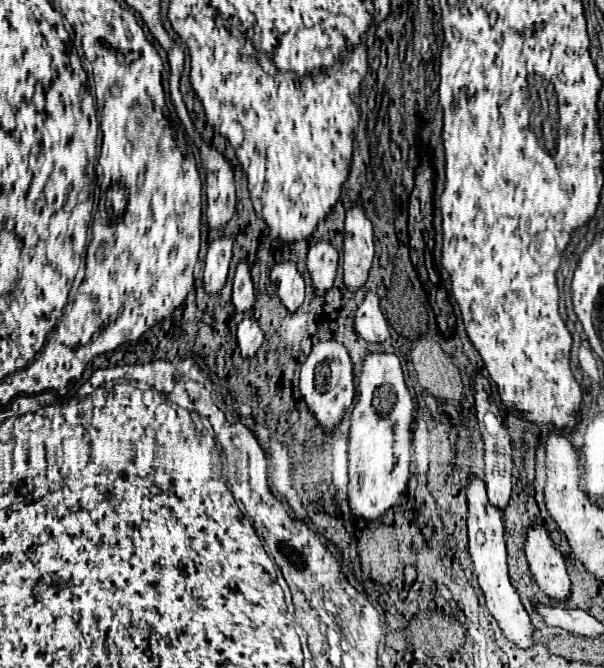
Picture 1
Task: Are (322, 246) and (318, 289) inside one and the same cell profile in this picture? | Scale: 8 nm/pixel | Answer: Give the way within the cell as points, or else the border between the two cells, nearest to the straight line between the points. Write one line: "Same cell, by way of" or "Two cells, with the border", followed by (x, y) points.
Same cell, by way of (328, 254)

